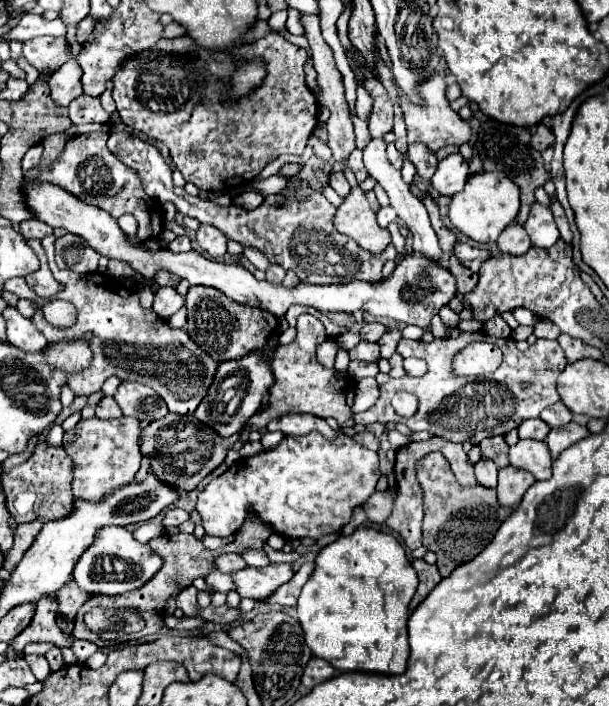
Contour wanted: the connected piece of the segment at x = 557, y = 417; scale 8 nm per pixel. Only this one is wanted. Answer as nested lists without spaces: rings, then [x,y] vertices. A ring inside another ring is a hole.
[[[554,403],[552,407],[546,407],[542,413],[540,413],[540,419],[546,421],[550,427],[564,427],[572,421],[572,413],[570,409],[566,409],[564,403]]]

